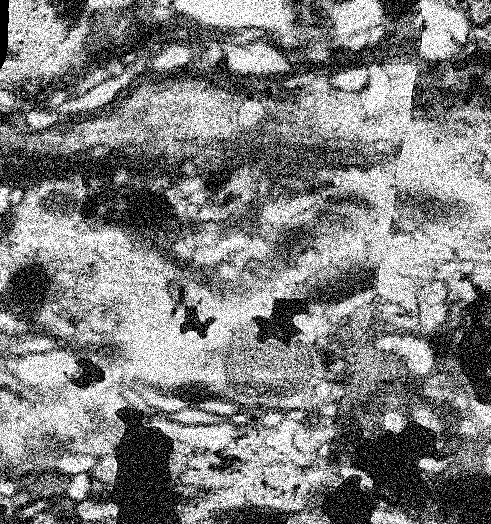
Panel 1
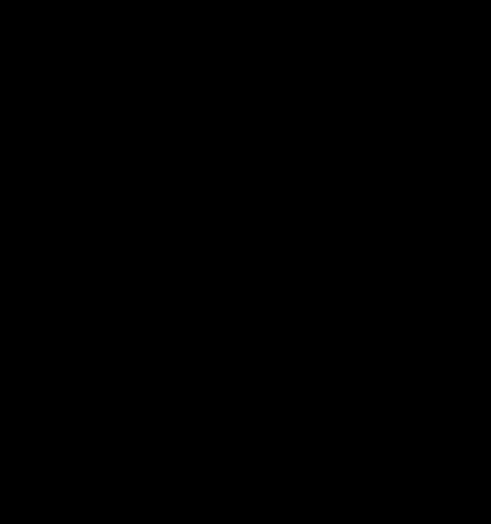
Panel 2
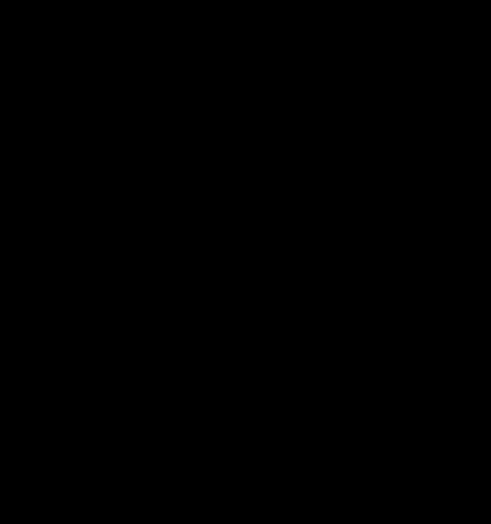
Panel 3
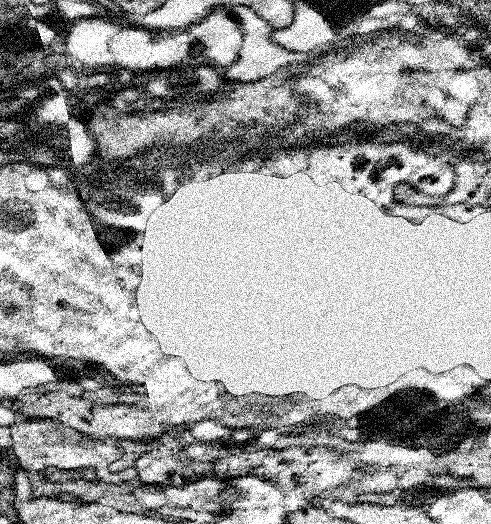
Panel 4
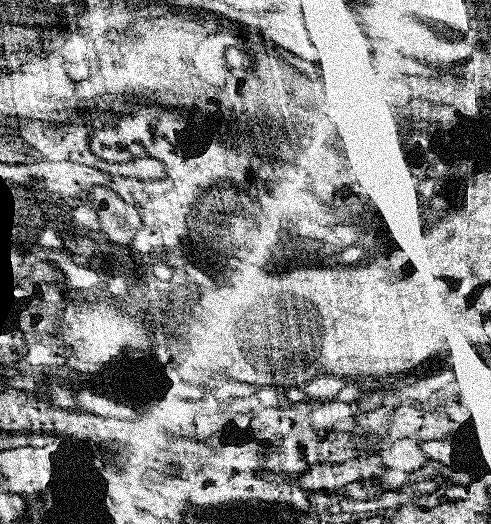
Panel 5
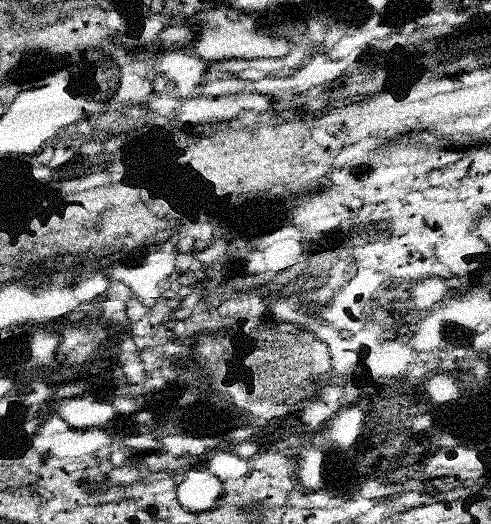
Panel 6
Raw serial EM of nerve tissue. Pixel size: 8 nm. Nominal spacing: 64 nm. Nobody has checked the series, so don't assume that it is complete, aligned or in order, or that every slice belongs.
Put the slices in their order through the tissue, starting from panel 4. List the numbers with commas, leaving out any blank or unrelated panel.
4, 5, 1, 6

